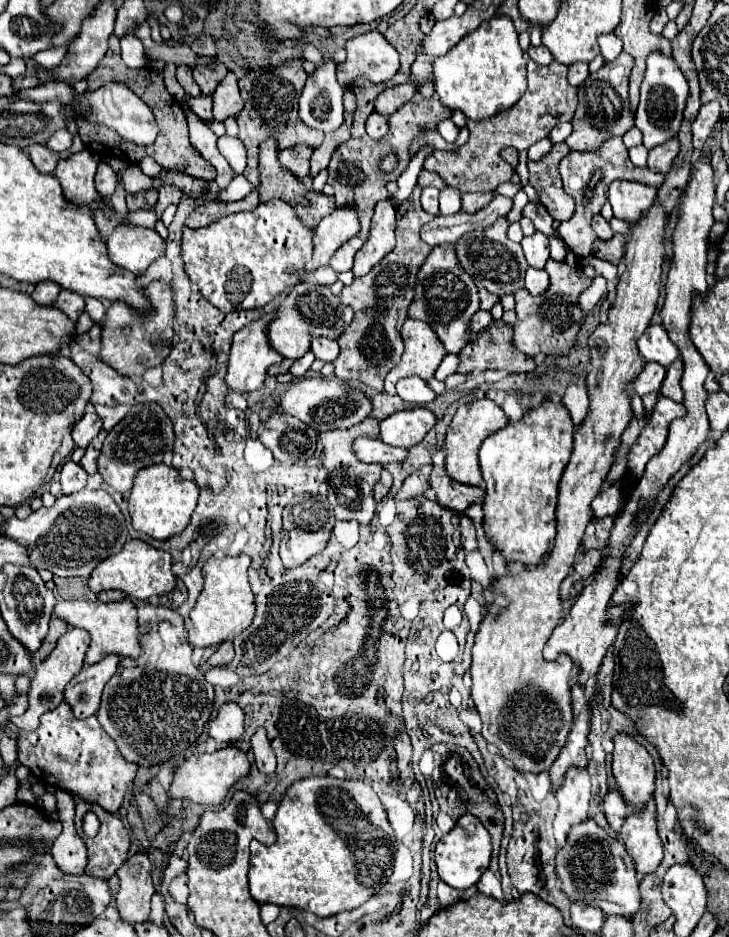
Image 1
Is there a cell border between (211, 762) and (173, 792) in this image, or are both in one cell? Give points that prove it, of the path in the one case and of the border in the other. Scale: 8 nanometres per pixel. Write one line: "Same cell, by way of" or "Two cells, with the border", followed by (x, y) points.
Same cell, by way of (197, 779)

